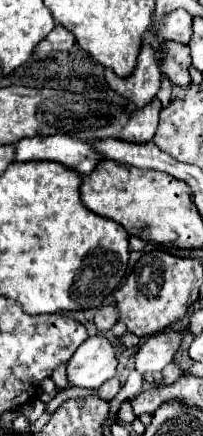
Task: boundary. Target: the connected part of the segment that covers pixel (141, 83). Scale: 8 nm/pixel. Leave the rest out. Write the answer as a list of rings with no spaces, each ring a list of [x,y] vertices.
[[[148,44],[142,46],[142,52],[138,56],[138,64],[136,70],[126,78],[120,80],[118,76],[114,76],[108,68],[104,70],[104,78],[106,84],[120,96],[126,96],[136,108],[142,108],[144,104],[150,104],[160,88],[160,80],[162,80],[162,72],[156,64],[154,52]]]

